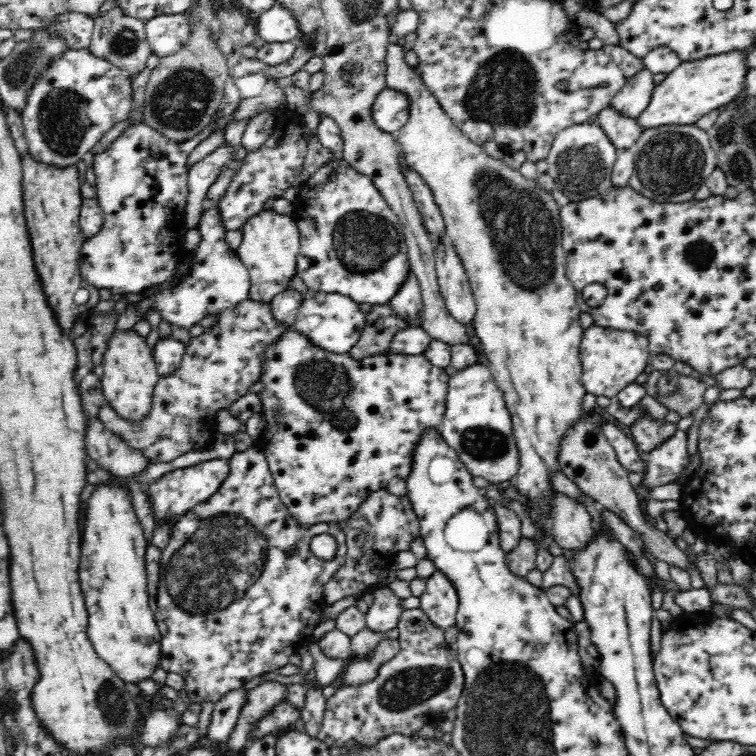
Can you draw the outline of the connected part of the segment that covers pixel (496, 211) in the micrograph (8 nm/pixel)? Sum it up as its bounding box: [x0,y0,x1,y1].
[386,42,586,513]

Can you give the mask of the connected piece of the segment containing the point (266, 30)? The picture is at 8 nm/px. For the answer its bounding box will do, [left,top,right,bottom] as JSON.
[256,3,302,43]

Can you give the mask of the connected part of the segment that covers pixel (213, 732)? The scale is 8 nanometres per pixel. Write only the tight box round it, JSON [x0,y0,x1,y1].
[206,689,246,742]

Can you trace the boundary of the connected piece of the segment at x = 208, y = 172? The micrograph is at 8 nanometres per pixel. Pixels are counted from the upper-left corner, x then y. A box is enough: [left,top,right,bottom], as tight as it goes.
[183,144,234,229]

